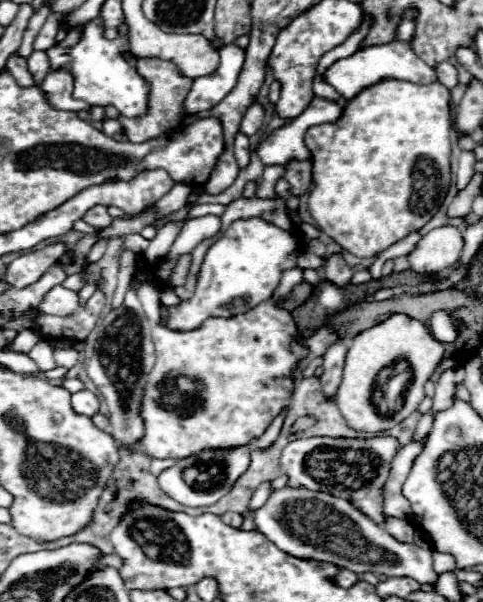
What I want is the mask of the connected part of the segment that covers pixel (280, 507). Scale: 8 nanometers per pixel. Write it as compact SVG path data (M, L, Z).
M281 488L269 496L265 506L253 512L253 522L259 532L263 532L277 548L283 552L297 556L297 558L311 558L321 562L331 562L339 568L347 568L355 574L373 572L373 574L385 574L387 578L413 578L419 584L423 582L435 582L437 572L433 570L431 550L415 546L415 544L401 544L395 538L391 538L379 524L369 520L365 514L361 514L349 500L335 498L323 492L311 492L305 488Z

